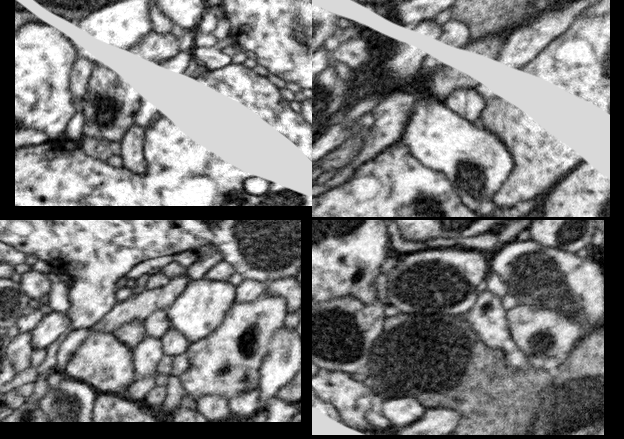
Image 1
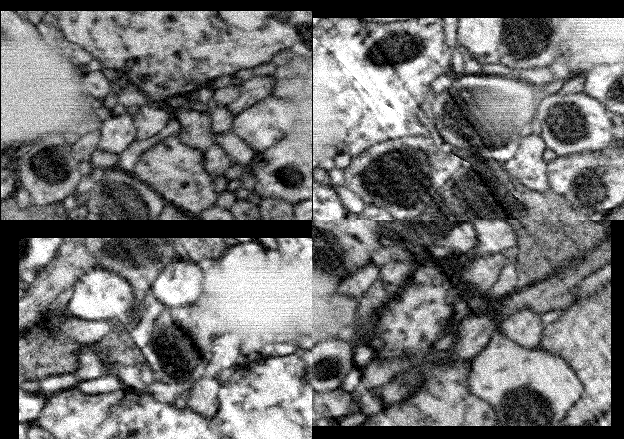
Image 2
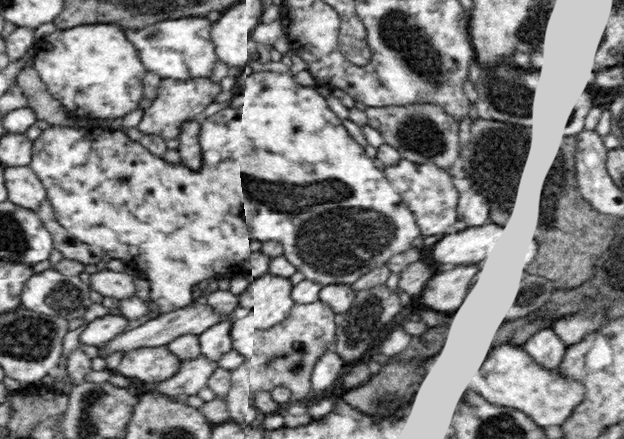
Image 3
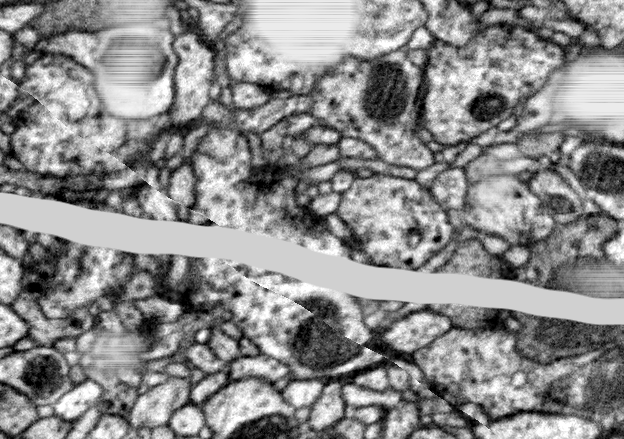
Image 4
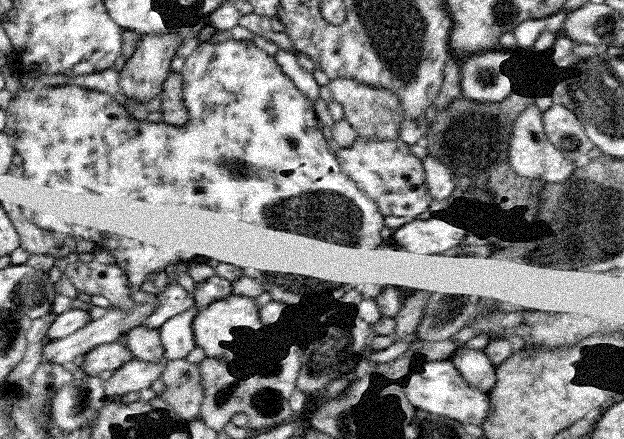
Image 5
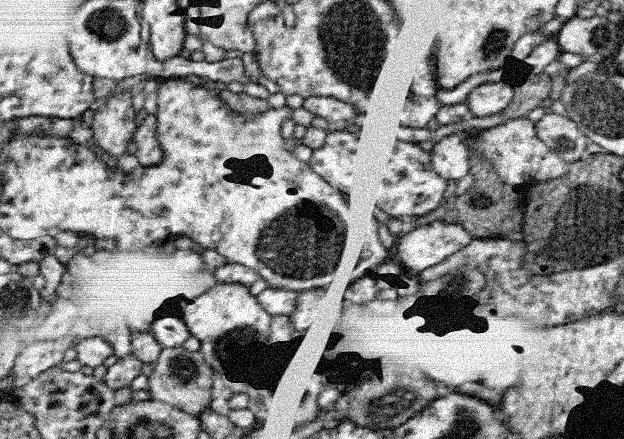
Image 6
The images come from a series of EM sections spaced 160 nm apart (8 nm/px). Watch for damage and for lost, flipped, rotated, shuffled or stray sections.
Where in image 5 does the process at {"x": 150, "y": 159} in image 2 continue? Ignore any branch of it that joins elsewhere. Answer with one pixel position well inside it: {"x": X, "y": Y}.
{"x": 114, "y": 356}

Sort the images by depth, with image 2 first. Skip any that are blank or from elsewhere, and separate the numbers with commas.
2, 1, 3, 5, 6, 4

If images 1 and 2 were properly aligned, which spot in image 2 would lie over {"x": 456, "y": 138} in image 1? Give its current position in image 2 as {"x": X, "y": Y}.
{"x": 510, "y": 374}

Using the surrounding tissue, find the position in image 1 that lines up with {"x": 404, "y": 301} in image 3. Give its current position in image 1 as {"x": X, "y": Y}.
{"x": 357, "y": 91}

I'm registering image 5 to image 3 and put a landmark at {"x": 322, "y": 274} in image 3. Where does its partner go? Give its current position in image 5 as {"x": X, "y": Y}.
{"x": 286, "y": 290}

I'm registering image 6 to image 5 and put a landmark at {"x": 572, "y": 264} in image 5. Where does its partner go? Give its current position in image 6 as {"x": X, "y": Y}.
{"x": 582, "y": 263}

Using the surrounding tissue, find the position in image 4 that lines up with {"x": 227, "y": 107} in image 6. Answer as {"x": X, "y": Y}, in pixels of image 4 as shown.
{"x": 250, "y": 150}

